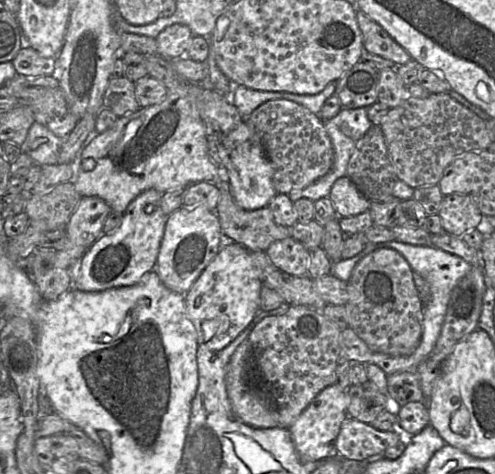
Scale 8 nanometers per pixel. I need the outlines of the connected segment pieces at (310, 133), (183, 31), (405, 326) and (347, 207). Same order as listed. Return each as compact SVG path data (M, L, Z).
M287 99L269 100L244 119L258 134L274 168L273 181L278 194L304 189L331 170L334 149L324 121L306 107Z
M170 25L156 37L157 52L169 60L182 58L187 52L193 36L186 25Z
M390 248L377 249L362 260L353 269L347 281L348 328L351 328L374 353L392 357L412 355L418 348L423 333L422 300L415 284L415 273L401 253Z
M347 175L335 181L329 197L340 218L356 216L370 210L371 201Z

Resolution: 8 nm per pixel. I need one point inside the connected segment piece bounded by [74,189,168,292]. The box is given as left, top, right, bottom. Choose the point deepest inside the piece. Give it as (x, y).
(121, 258)

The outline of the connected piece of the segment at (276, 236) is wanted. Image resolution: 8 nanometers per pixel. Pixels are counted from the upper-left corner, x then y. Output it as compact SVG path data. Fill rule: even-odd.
M223 178L221 182L216 184L220 189L220 199L216 208L216 214L219 218L224 237L244 246L249 251L264 252L273 242L291 237L289 228L276 222L269 207L252 211L244 210L237 205L232 195L231 186L226 178Z

